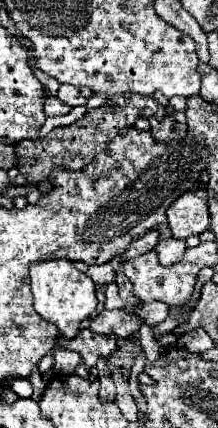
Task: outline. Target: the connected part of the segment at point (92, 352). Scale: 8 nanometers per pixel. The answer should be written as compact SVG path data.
M86 328L80 331L73 341L61 339L61 345L71 351L77 351L84 364L91 368L96 366L99 357L109 357L115 351L117 337L115 335L97 335Z

